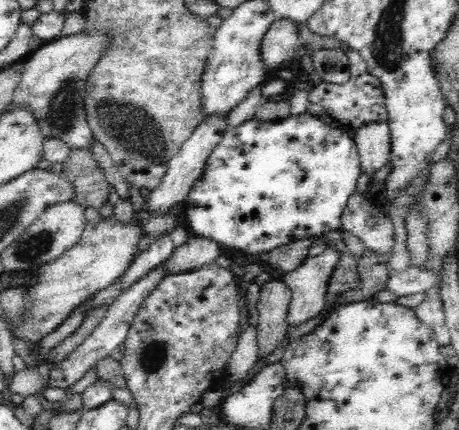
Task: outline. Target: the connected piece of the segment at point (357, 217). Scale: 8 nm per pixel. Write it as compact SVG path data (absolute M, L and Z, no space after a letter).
M357 193L348 200L340 216L342 228L358 236L364 246L391 253L395 244L392 219Z

